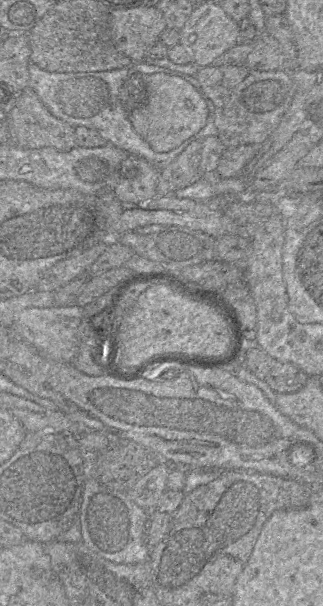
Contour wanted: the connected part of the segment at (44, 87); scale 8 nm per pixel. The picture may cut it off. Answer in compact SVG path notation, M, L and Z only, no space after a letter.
M30 62L29 88L31 88L47 109L57 118L65 121L72 127L84 126L94 129L105 138L108 144L121 148L129 154L142 157L156 167L161 167L176 158L191 142L204 139L208 136L217 136L217 129L214 123L214 105L203 93L199 86L200 94L208 107L207 122L200 131L185 140L181 145L168 152L158 153L151 149L145 140L134 130L129 121L129 111L120 101L120 87L130 76L130 68L120 68L99 72L74 72L57 73L42 70Z

